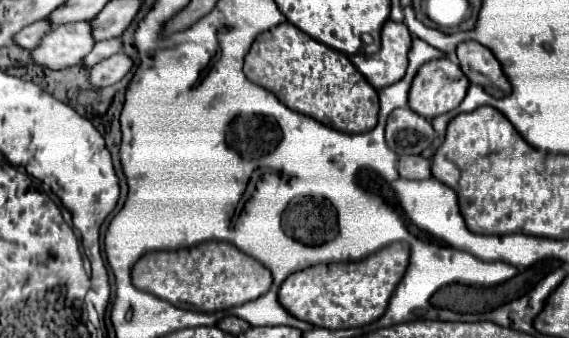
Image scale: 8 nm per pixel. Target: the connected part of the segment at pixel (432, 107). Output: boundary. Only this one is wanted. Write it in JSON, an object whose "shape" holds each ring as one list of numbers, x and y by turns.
{"shape":[[448,57,428,61,418,69,418,73,412,81,412,87,408,91,408,107,412,107,414,113,420,113,426,119,434,119,442,113,448,113,448,111,456,109,460,105,460,101,464,99,464,95,468,91,468,85,470,83,464,77,464,73]]}

